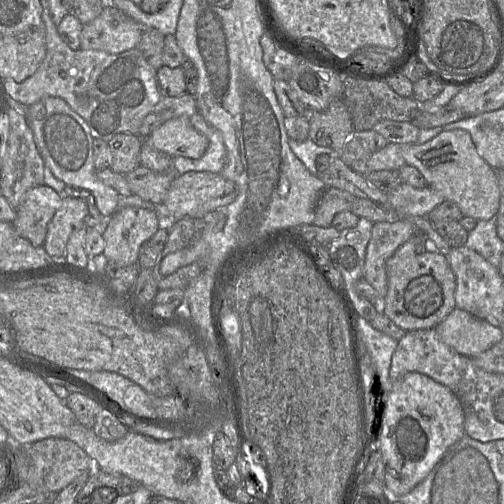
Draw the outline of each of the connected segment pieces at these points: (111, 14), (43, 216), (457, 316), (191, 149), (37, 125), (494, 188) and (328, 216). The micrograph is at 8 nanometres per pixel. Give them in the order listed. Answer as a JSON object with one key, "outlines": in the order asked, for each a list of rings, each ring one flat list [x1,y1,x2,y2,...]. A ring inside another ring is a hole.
{"outlines":[[[105,6,98,17,83,25,80,49,119,54,137,47,144,29,114,6]],[[40,185,29,189,12,222,15,231,34,246,43,246,47,225,61,207,63,197,54,189]],[[457,307,434,329,443,343,468,357,478,356,503,337,500,327]],[[188,116,165,121,147,138,147,143,171,157,201,158,208,148,208,138,197,131]],[[44,97,29,106,25,118,32,130,34,143,44,165,48,166,53,175,66,185,91,192,100,213,105,218,111,217,121,205,121,196,96,176,94,138,86,121,71,109,65,100,59,97]],[[453,129,423,144,401,144,401,153,407,165,419,170,427,186,457,204,464,217,481,221,497,216,500,207,497,170,479,156,469,132]],[[327,187,315,207,313,224,319,227,331,226,334,216,342,211,350,211,355,196,349,192]]]}

